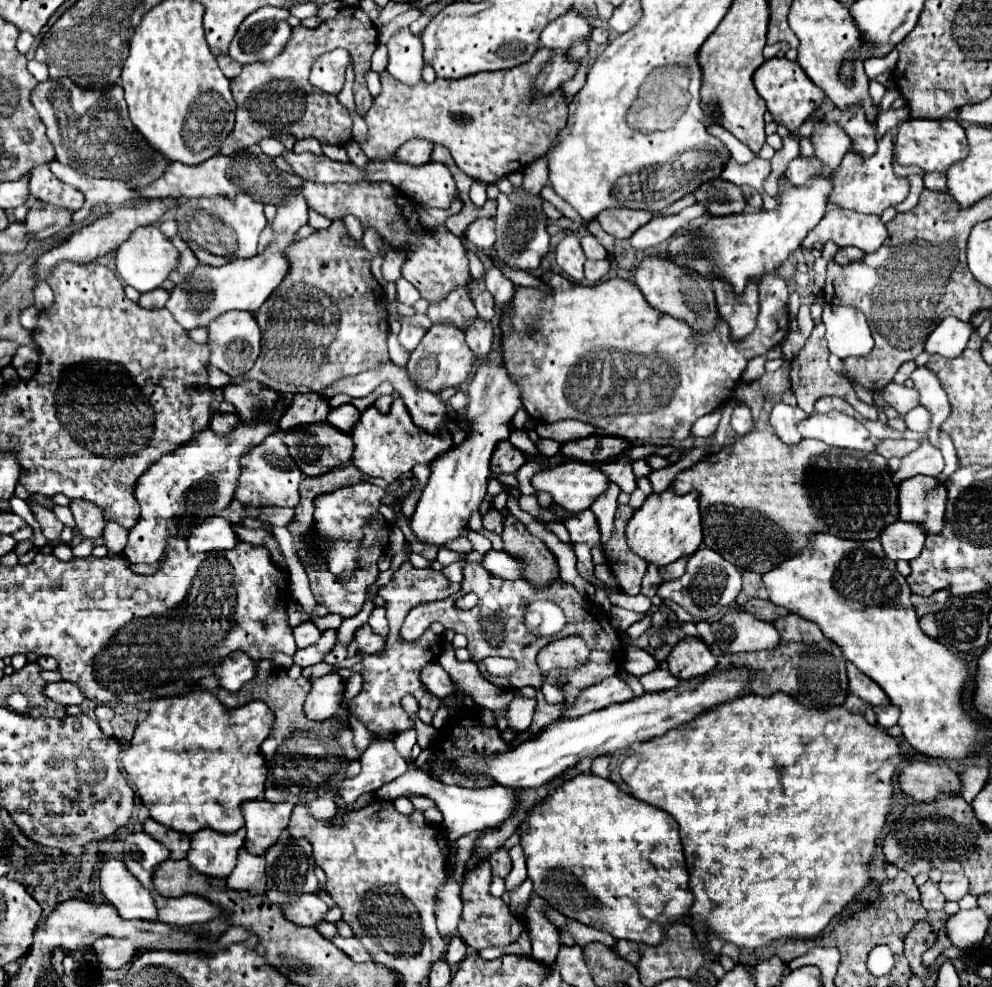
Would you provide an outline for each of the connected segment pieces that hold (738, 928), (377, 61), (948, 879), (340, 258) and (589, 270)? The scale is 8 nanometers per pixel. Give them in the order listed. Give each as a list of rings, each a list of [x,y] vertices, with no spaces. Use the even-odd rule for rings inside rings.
[[[778,692],[778,694],[772,694],[770,698],[762,698],[762,696],[756,696],[756,694],[744,694],[742,698],[738,698],[738,702],[726,702],[726,706],[718,706],[718,710],[710,710],[710,714],[702,714],[702,718],[698,718],[698,722],[690,722],[690,726],[682,726],[682,730],[670,730],[670,734],[666,734],[666,738],[654,738],[654,742],[642,742],[636,748],[636,752],[620,764],[620,776],[630,786],[634,798],[642,798],[648,804],[654,804],[654,806],[666,810],[680,824],[680,836],[682,836],[682,846],[684,846],[684,854],[686,854],[686,866],[688,866],[688,872],[690,872],[690,886],[692,886],[692,892],[694,892],[694,904],[688,912],[688,918],[690,918],[690,928],[694,930],[694,936],[698,938],[700,946],[706,948],[708,946],[708,934],[714,934],[722,944],[730,942],[738,948],[760,948],[760,946],[766,946],[772,940],[780,940],[780,938],[814,938],[814,936],[818,936],[828,926],[828,922],[836,914],[840,914],[842,908],[866,886],[866,882],[870,880],[868,862],[872,858],[872,852],[874,852],[874,840],[876,840],[876,834],[882,830],[882,826],[886,822],[886,814],[888,814],[888,806],[890,806],[890,798],[892,798],[892,776],[894,776],[892,770],[900,764],[900,760],[902,760],[902,750],[900,750],[898,742],[892,736],[888,736],[880,726],[870,726],[864,720],[862,714],[852,714],[844,706],[830,708],[830,710],[808,710],[808,708],[800,706],[794,698]]]
[[[380,44],[376,48],[376,52],[372,54],[372,70],[374,72],[384,72],[386,70],[386,62],[388,62],[388,50],[386,50],[386,44]]]
[[[944,872],[940,880],[940,890],[946,896],[946,900],[958,902],[968,894],[968,880],[958,872]]]
[[[334,220],[328,230],[318,230],[310,238],[298,240],[288,248],[288,260],[292,264],[290,272],[278,290],[274,290],[274,294],[262,304],[262,308],[254,312],[254,318],[262,330],[262,352],[256,366],[244,374],[244,380],[256,380],[262,386],[282,394],[306,392],[306,386],[320,392],[338,378],[356,376],[364,370],[378,368],[384,360],[388,360],[386,294],[370,272],[372,254],[362,244],[356,248],[346,248],[340,242],[344,236],[344,222]]]
[[[586,260],[586,264],[584,264],[584,276],[592,284],[604,280],[608,276],[608,272],[610,272],[608,260]]]

